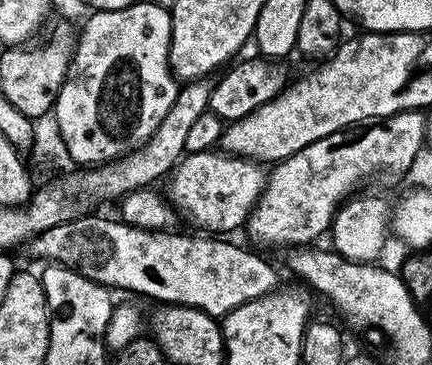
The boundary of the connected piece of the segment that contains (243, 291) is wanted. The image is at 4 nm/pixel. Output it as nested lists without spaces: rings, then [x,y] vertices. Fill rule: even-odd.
[[[89,212],[80,218],[76,218],[73,222],[64,222],[63,224],[55,224],[51,228],[47,228],[43,233],[35,238],[29,239],[27,249],[37,258],[46,258],[44,261],[49,264],[59,266],[70,266],[75,272],[79,272],[83,276],[87,276],[91,281],[98,282],[101,286],[107,286],[114,291],[130,290],[133,294],[142,294],[145,298],[154,298],[155,301],[161,302],[157,304],[168,304],[170,306],[194,306],[203,312],[214,316],[224,316],[230,314],[235,308],[239,308],[243,304],[247,304],[251,300],[261,298],[265,294],[274,293],[278,289],[277,286],[277,270],[265,258],[260,258],[257,254],[252,254],[249,250],[244,250],[241,246],[236,246],[233,242],[224,242],[221,236],[201,236],[205,238],[192,238],[189,234],[173,234],[169,230],[144,230],[138,226],[129,226],[126,222],[113,218],[100,218],[97,212]]]

